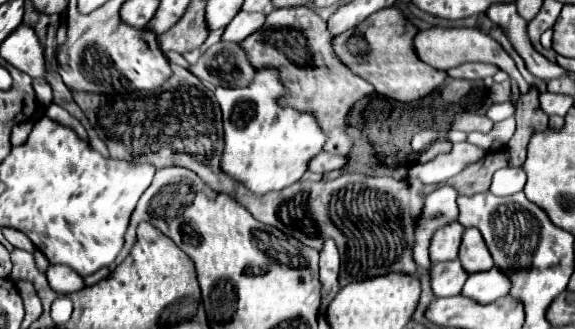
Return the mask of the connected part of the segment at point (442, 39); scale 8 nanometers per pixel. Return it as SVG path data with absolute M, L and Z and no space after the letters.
M429 28L429 30L421 30L415 38L415 48L417 48L417 56L425 64L431 64L433 68L439 68L439 70L449 70L449 68L465 64L465 62L495 64L497 68L505 70L509 74L509 78L513 78L518 83L521 93L525 94L529 91L530 86L519 74L513 58L503 50L503 46L497 40L493 40L489 34L481 32L479 28Z

